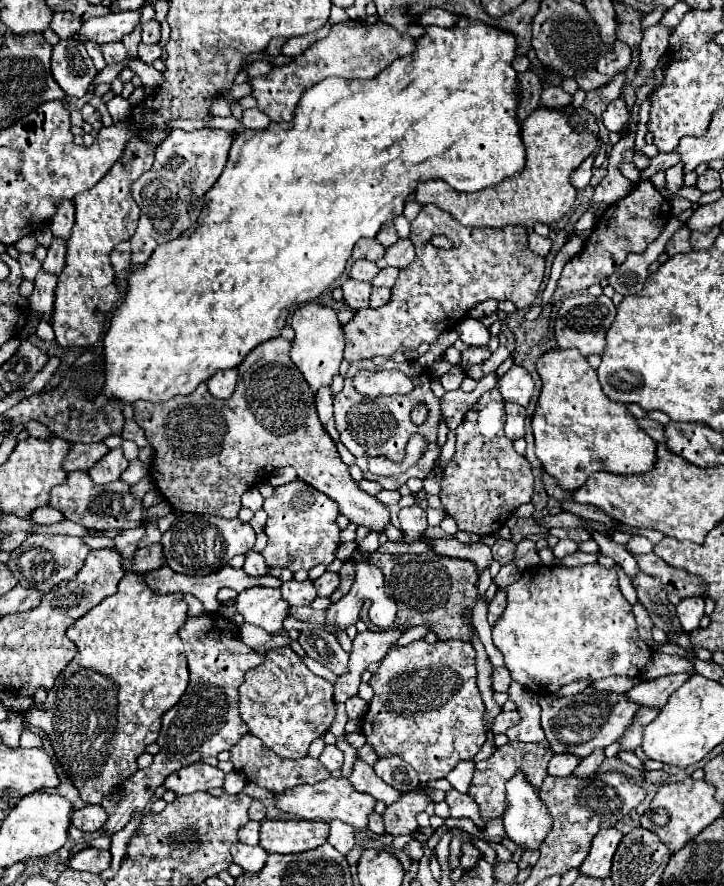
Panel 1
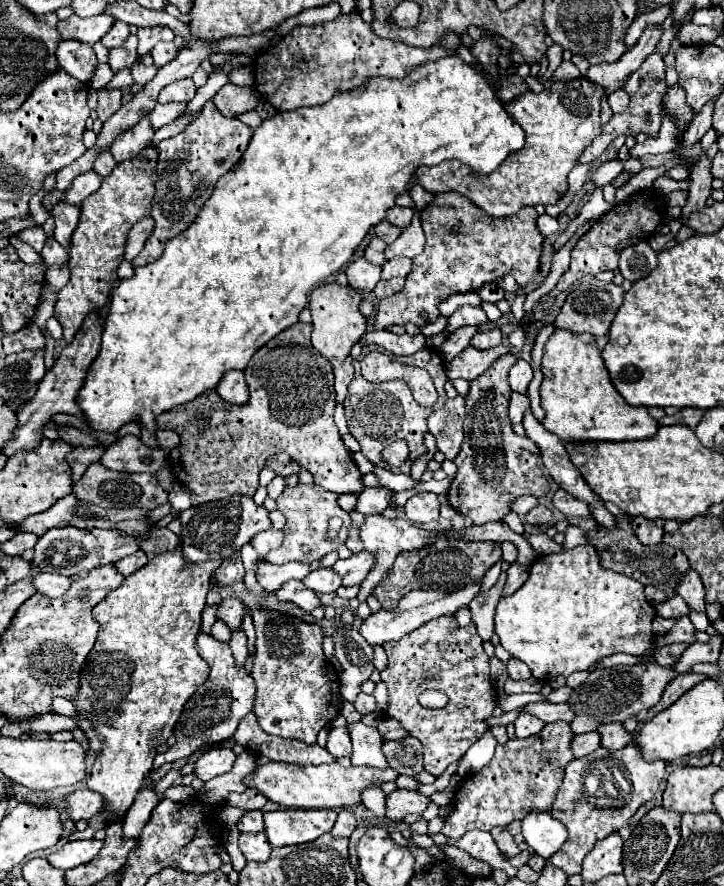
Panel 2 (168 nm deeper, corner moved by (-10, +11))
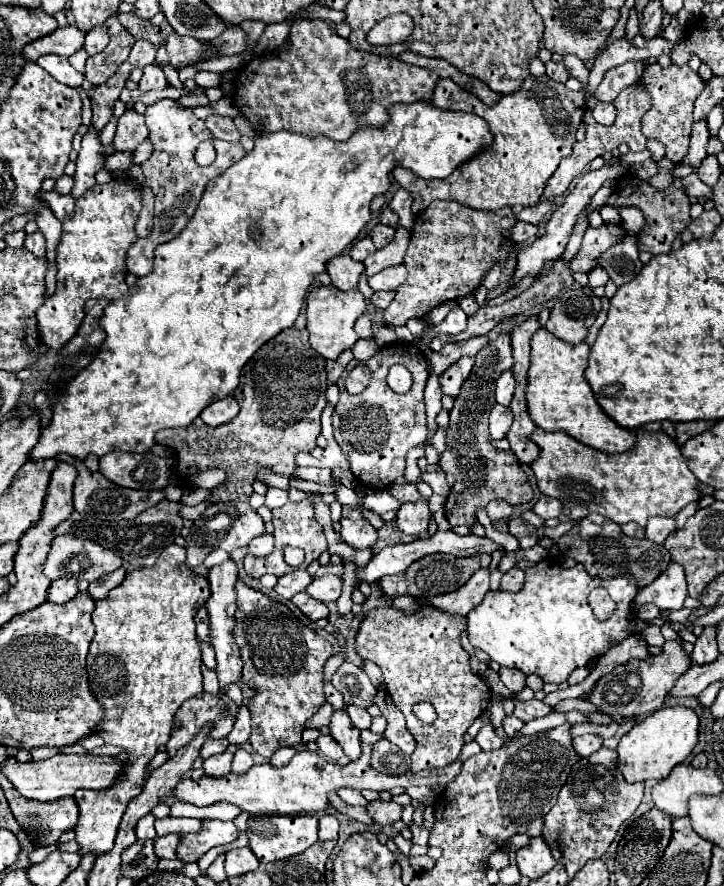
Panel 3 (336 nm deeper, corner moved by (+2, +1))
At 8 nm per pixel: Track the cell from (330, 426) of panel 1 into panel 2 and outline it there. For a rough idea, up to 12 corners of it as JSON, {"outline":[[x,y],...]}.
{"outline":[[335,358],[335,392],[337,402],[347,396],[353,378],[351,358],[339,362]]}

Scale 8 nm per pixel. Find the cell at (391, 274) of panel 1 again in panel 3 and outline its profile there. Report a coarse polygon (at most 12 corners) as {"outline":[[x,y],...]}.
{"outline":[[405,266],[369,276],[373,290],[397,290],[407,278]]}

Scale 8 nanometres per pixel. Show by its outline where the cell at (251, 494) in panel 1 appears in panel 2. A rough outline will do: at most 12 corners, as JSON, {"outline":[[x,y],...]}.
{"outline":[[283,476],[269,482],[269,498],[277,498],[287,488]]}

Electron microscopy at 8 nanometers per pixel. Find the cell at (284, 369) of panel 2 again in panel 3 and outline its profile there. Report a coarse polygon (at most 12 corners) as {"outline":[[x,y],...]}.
{"outline":[[289,328],[243,366],[227,424],[159,430],[175,476],[227,480],[203,504],[241,500],[255,472],[295,476],[317,448],[325,360]]}

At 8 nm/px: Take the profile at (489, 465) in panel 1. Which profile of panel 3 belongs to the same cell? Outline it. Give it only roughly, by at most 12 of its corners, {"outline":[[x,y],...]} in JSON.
{"outline":[[511,336],[475,356],[449,412],[439,466],[455,476],[451,526],[473,530],[491,500],[533,500],[517,456],[495,448],[487,412]]}

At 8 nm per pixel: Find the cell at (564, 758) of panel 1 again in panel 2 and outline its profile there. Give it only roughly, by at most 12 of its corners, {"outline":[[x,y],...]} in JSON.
{"outline":[[599,732],[573,738],[575,758],[587,756],[601,746]]}

